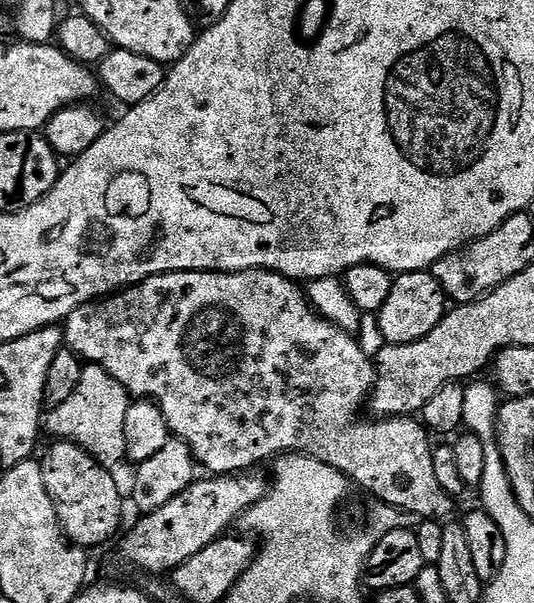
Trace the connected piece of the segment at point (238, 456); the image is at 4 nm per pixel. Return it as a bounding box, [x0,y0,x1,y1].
[65,269,456,523]

